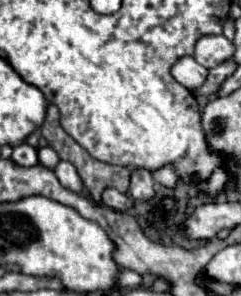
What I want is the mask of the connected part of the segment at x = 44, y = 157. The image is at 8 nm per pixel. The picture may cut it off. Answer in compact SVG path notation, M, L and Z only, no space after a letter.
M49 146L47 148L39 148L39 164L43 164L45 168L53 170L59 164L59 156Z

